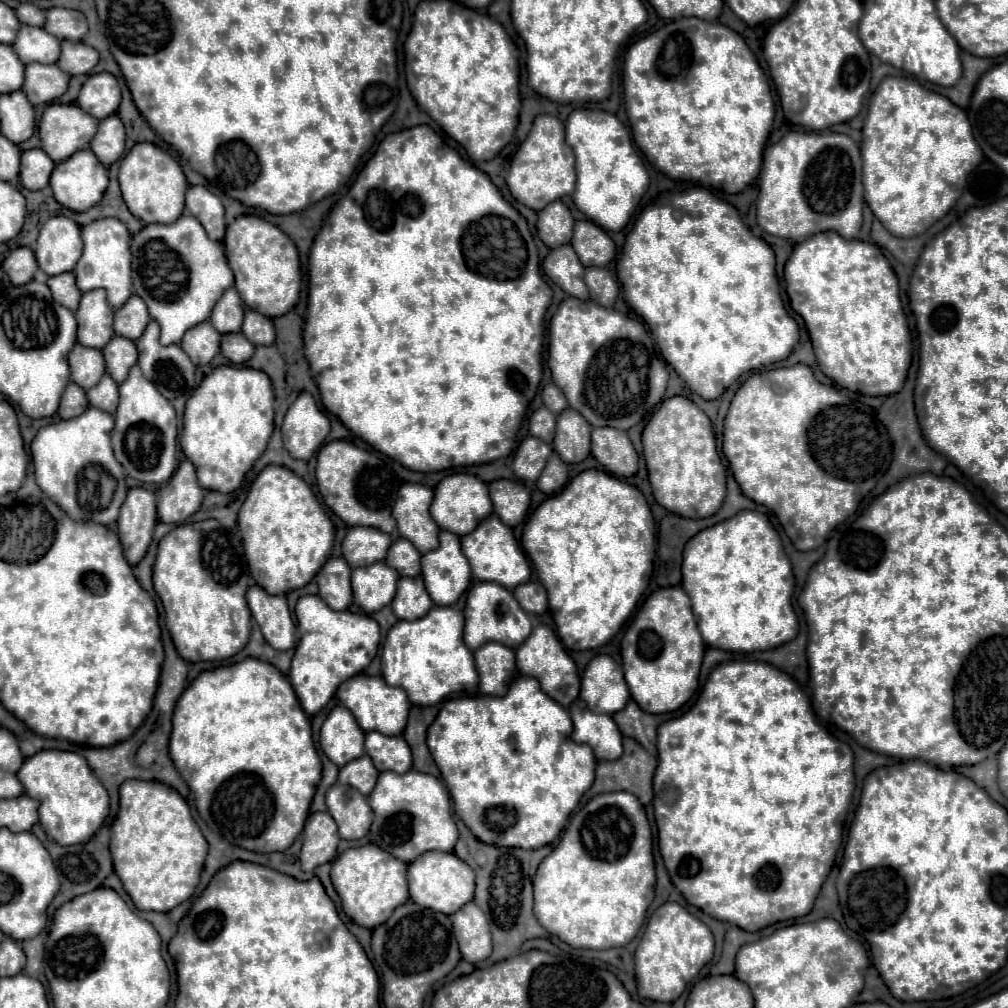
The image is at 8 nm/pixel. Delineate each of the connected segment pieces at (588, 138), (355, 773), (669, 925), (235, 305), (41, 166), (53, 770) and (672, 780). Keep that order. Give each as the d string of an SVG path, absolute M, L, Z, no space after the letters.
M573 110L565 122L565 142L573 148L577 186L573 202L591 222L603 230L619 232L627 226L633 210L639 206L643 194L649 188L649 174L643 158L631 142L629 130L619 122L615 114L601 110Z
M361 756L359 760L351 760L351 764L345 764L339 772L339 782L357 788L363 792L363 796L369 796L377 784L377 768L371 764L369 756Z
M665 902L651 914L643 938L635 950L639 996L657 1002L675 1002L699 970L713 958L713 952L715 940L711 930L677 902Z
M229 288L219 304L215 304L213 312L211 312L211 324L217 332L221 334L229 334L229 332L239 332L241 324L243 324L243 316L245 316L245 306L237 294L235 288Z
M25 150L21 160L21 182L27 190L43 190L49 184L55 162L41 150Z
M41 750L27 758L19 770L25 794L39 802L39 822L47 836L61 846L85 844L109 816L109 796L95 778L87 760L75 752Z
M729 660L719 664L707 678L699 700L693 708L681 718L667 720L659 726L657 734L657 750L659 750L659 766L653 778L653 806L655 806L655 822L659 836L659 852L663 856L665 868L671 876L671 882L677 890L687 898L689 904L701 908L705 914L735 924L743 930L755 932L769 924L793 920L809 914L813 910L815 898L833 868L837 848L841 844L841 816L847 812L851 794L855 788L853 774L853 750L849 744L833 738L815 718L811 698L801 690L797 682L791 680L783 670L755 660Z

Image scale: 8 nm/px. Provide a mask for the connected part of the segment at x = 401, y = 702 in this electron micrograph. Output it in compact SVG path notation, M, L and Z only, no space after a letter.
M357 674L351 680L345 680L339 690L337 690L339 702L351 710L355 716L357 724L365 732L383 732L387 736L399 736L405 730L407 724L407 714L409 714L409 698L403 692L403 688L391 688L381 676L367 676L367 674Z

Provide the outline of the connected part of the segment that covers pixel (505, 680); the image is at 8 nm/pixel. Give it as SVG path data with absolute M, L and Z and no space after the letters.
M483 644L483 648L475 652L475 666L481 678L481 694L501 696L515 678L515 652L505 644Z

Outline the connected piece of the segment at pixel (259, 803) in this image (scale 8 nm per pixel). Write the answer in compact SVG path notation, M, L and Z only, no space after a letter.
M245 658L239 664L199 674L175 706L169 750L197 798L201 818L227 842L253 852L283 852L303 830L323 766L313 744L309 716L303 712L291 682L273 664Z

